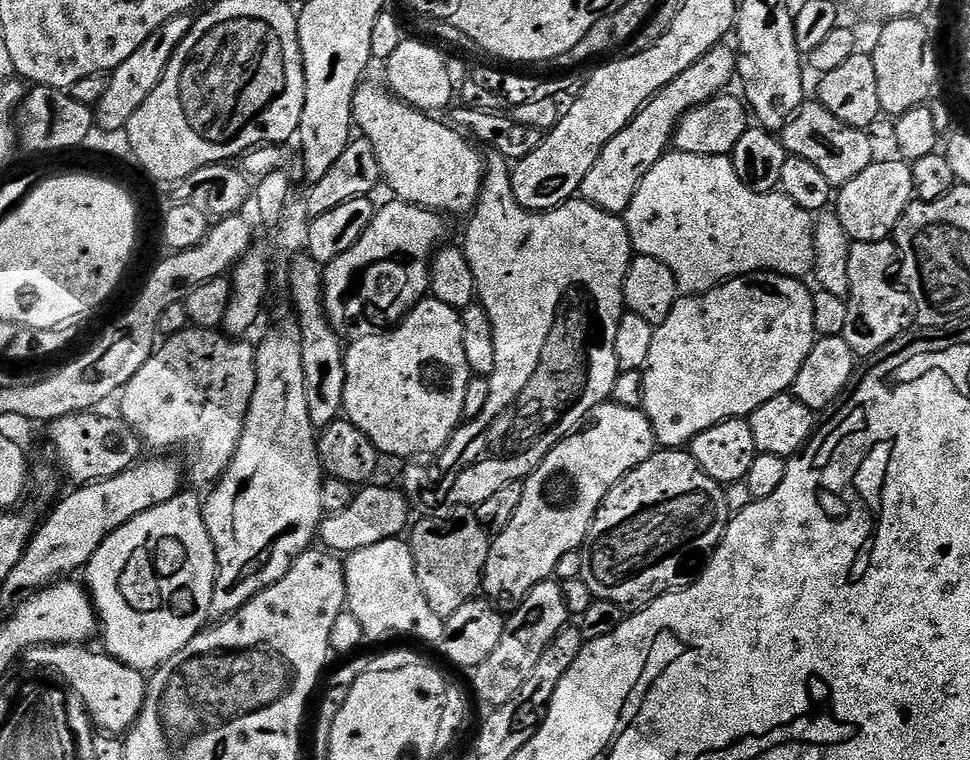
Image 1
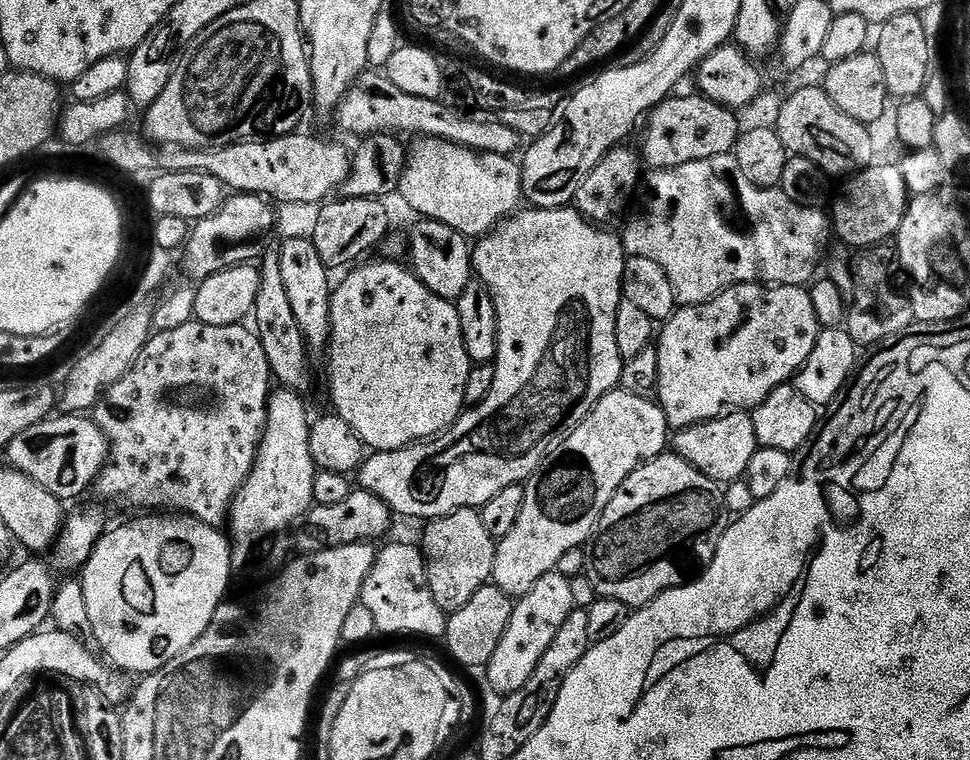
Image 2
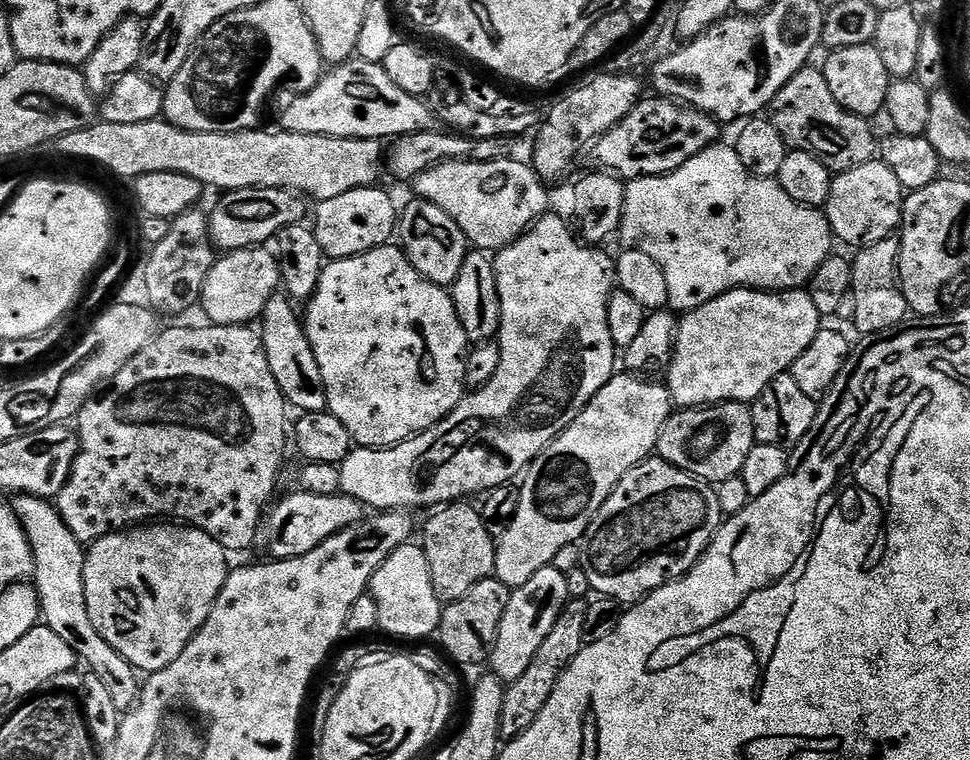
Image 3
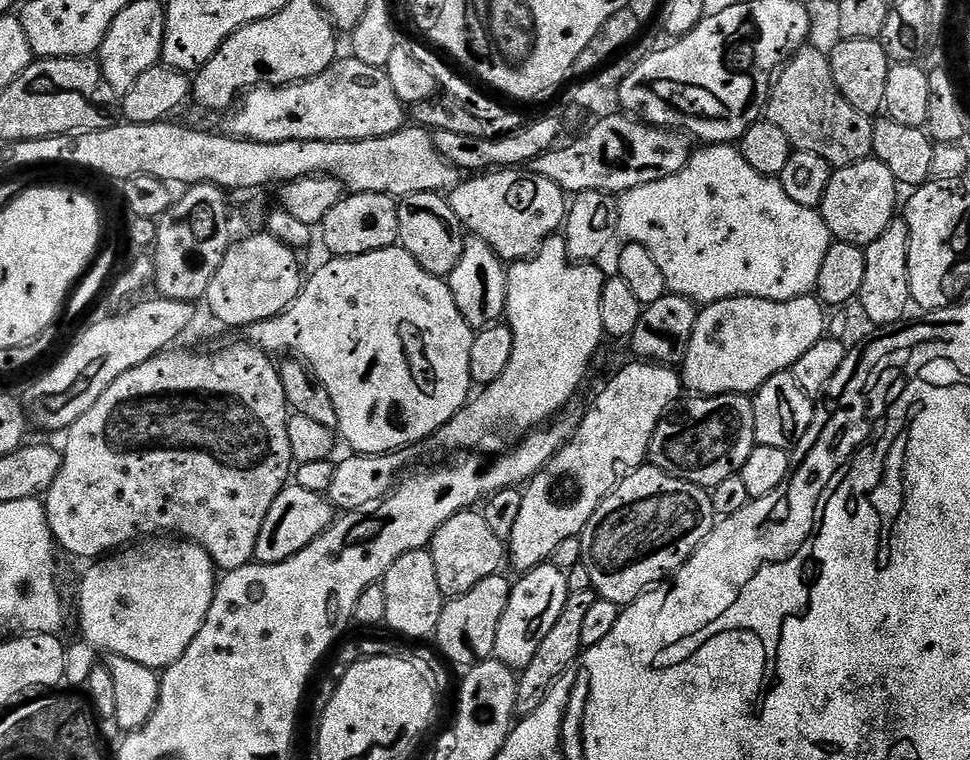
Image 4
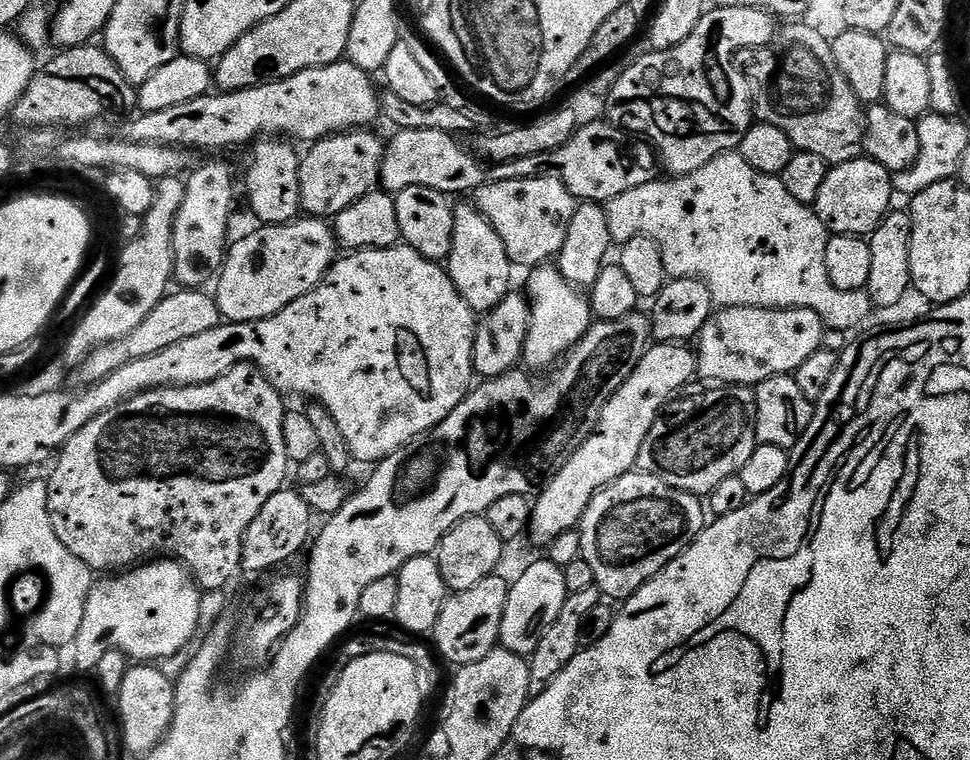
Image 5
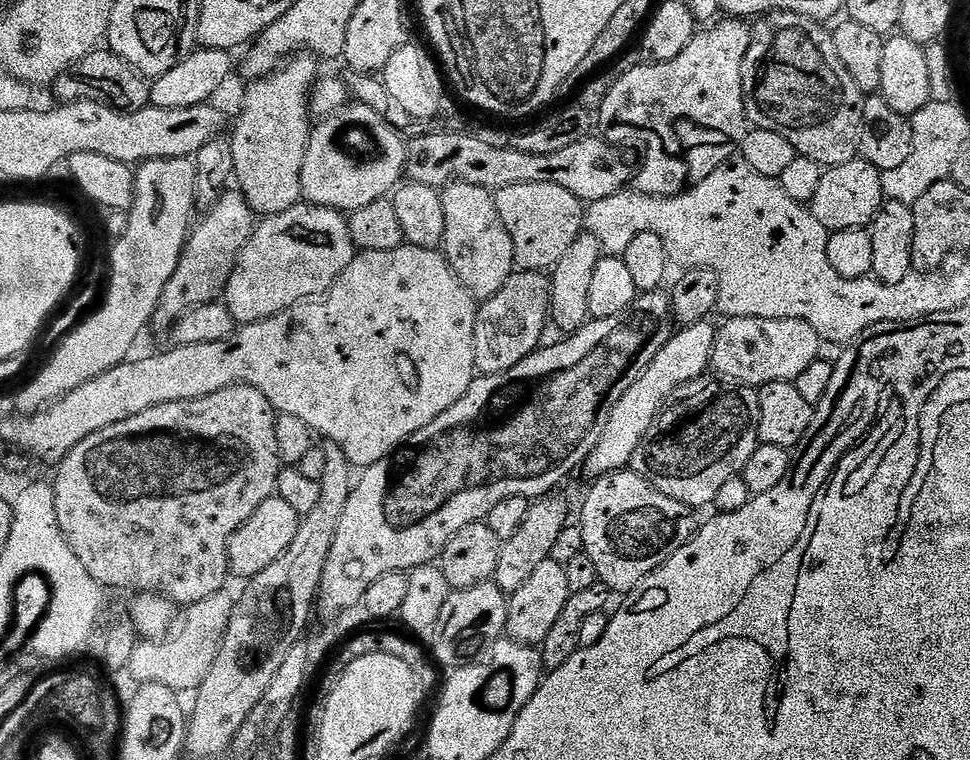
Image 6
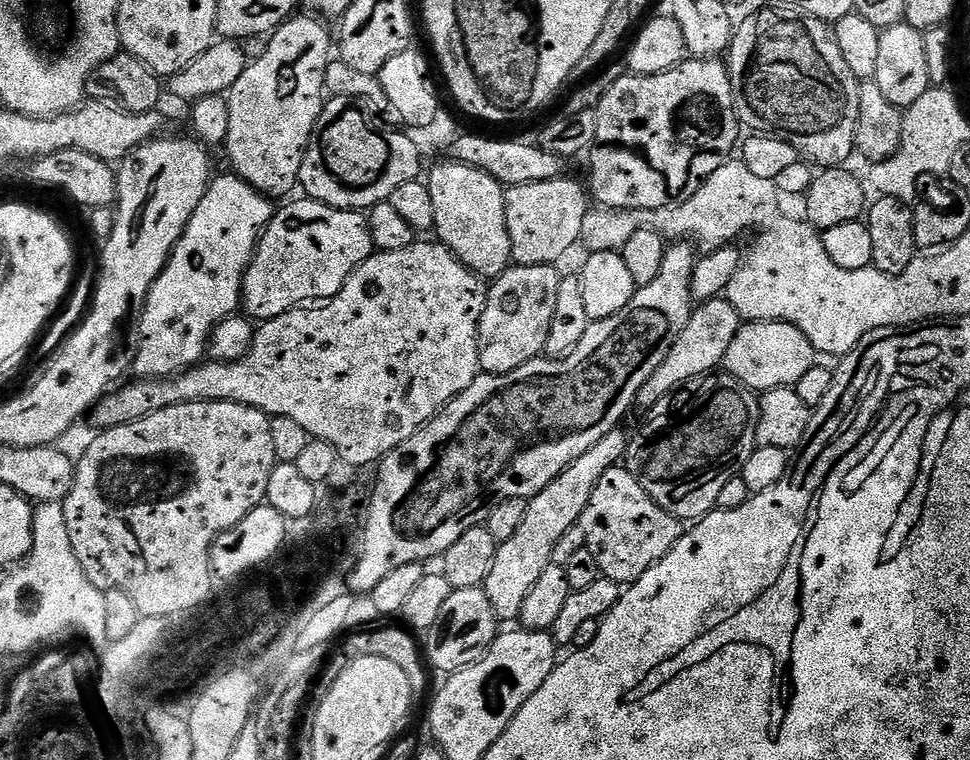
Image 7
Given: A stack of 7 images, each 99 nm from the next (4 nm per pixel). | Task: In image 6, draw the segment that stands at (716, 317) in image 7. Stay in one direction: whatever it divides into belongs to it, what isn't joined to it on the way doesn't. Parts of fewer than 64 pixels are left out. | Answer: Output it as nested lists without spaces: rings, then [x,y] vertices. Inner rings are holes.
[[[700,320],[697,324],[673,331],[670,342],[666,342],[666,346],[658,350],[658,358],[654,358],[654,362],[646,366],[642,378],[634,382],[634,386],[630,386],[630,390],[626,390],[622,398],[618,398],[610,414],[610,422],[606,422],[606,430],[602,430],[602,438],[586,461],[586,469],[588,468],[592,478],[605,476],[607,472],[619,472],[631,465],[634,450],[638,450],[638,442],[642,442],[642,434],[650,430],[654,418],[665,407],[666,401],[677,395],[676,388],[698,379],[704,371],[709,371],[717,331],[717,325],[712,325],[708,320]]]

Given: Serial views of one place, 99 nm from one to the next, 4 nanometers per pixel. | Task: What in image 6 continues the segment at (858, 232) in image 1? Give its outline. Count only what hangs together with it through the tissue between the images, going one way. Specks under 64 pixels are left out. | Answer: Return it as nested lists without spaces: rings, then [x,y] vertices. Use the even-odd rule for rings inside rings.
[[[857,158],[825,171],[810,207],[814,218],[818,218],[818,222],[822,222],[822,226],[833,233],[838,230],[868,228],[872,219],[880,213],[885,199],[881,172],[870,162]]]

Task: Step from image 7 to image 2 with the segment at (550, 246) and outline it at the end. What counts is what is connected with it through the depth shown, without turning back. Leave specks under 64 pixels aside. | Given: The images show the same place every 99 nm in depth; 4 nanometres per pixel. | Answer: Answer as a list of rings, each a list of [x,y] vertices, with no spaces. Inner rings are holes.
[[[425,136],[423,138],[416,138],[416,140],[406,152],[406,159],[404,161],[404,173],[400,178],[400,186],[398,189],[398,196],[401,196],[410,207],[413,208],[417,213],[417,217],[426,220],[437,220],[442,222],[446,226],[450,226],[454,230],[458,230],[463,236],[469,238],[479,238],[494,227],[495,224],[500,223],[505,216],[511,216],[513,212],[517,211],[521,207],[522,201],[524,200],[524,187],[522,186],[522,174],[520,173],[521,165],[515,164],[515,159],[512,156],[503,156],[502,154],[490,154],[489,152],[475,152],[469,148],[463,148],[458,146],[454,142],[446,142],[445,140],[436,140],[433,136]]]

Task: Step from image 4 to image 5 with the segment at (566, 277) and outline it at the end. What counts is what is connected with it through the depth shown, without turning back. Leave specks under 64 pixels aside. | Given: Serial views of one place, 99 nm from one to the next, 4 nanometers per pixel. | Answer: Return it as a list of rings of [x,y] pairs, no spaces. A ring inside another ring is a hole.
[[[537,266],[527,276],[526,295],[532,305],[532,325],[526,334],[522,364],[528,370],[548,370],[588,333],[594,323],[592,306],[581,289],[566,282],[559,267]]]

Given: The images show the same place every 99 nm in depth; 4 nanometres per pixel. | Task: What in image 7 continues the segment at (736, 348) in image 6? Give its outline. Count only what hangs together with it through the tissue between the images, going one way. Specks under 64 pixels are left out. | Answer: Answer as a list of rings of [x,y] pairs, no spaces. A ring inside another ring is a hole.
[[[757,320],[741,323],[730,350],[726,350],[722,368],[727,375],[763,394],[772,388],[790,388],[817,363],[818,353],[810,338],[789,324],[777,320]]]

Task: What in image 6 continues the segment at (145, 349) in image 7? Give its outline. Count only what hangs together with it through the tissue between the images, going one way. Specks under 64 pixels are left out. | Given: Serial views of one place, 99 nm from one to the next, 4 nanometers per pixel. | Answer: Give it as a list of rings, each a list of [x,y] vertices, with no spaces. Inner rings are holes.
[[[239,190],[225,191],[203,215],[201,220],[199,217],[195,221],[178,266],[170,282],[166,282],[166,290],[156,307],[155,327],[171,329],[185,312],[197,308],[199,304],[211,304],[223,293],[238,254],[252,237],[252,230],[258,223],[251,206]]]

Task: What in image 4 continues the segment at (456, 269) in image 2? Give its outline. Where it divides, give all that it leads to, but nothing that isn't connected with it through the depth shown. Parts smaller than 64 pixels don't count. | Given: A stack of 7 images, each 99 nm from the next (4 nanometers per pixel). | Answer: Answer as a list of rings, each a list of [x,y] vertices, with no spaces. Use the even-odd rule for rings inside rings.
[[[419,192],[403,197],[398,203],[399,247],[404,248],[422,270],[446,278],[458,266],[466,243],[466,230],[458,222],[458,214],[439,192]]]

